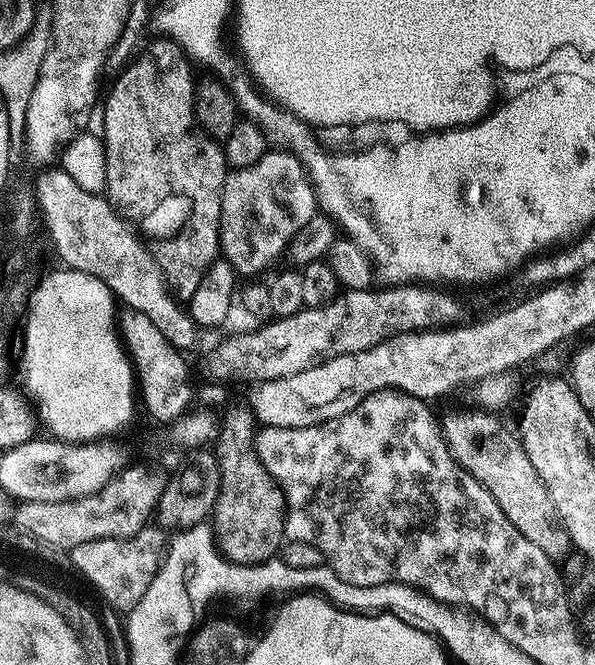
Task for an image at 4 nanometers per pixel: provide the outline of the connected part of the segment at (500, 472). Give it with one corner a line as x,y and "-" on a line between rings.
462,408
448,411
443,418
440,418
441,432
447,448
455,461
462,465
480,485
489,490
490,496
500,506
506,518
509,518
510,522
517,527
518,532
534,543
534,546
538,546
552,561
558,562
568,552
571,553
572,536
561,524
545,484
538,477
538,472
526,455
524,444
513,431
511,433
495,416
497,416
495,413
478,408
474,412

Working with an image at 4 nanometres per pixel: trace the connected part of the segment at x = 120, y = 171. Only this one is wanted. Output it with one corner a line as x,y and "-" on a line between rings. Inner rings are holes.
156,38
156,41
144,53
142,52
113,79
117,80
113,82
112,89
108,92
108,101
104,104
104,132
102,131
102,139
104,142
104,153
106,154
106,195
113,208
129,222
136,216
142,216
150,206
154,208
154,204
160,198
164,198
164,196
168,196
172,192
174,194
176,192
190,194
194,188
206,190
206,188
216,188
218,184
224,184
224,178
230,171
228,165
224,163
223,147
196,122
196,85
194,83
194,75
192,76
193,65
190,63
187,54
182,51
178,44
167,38

